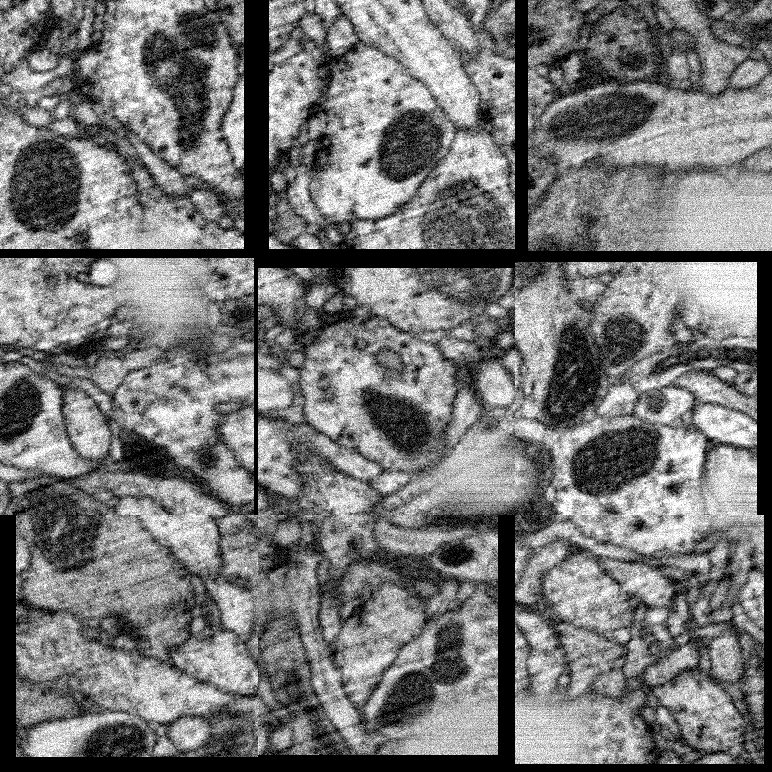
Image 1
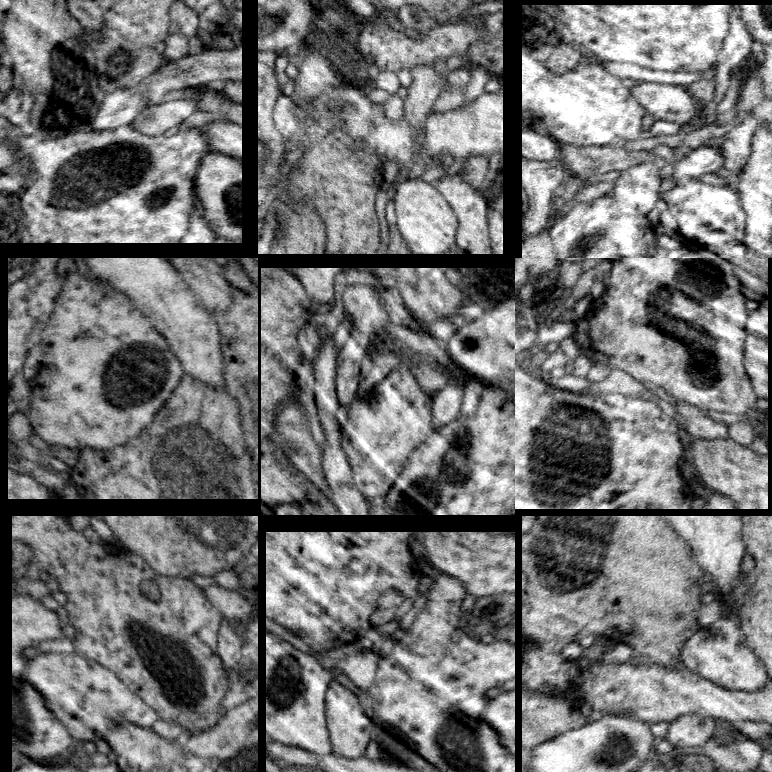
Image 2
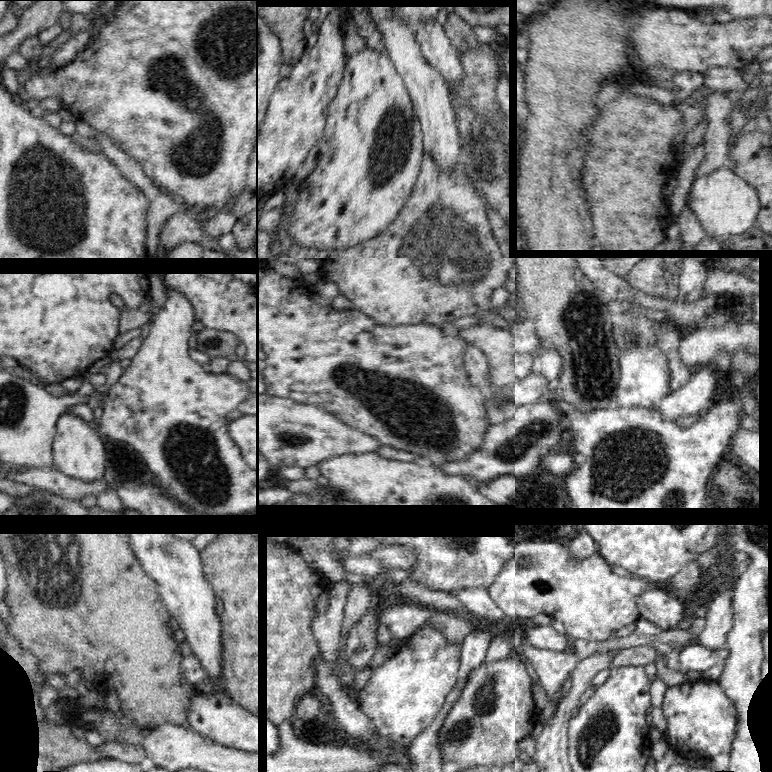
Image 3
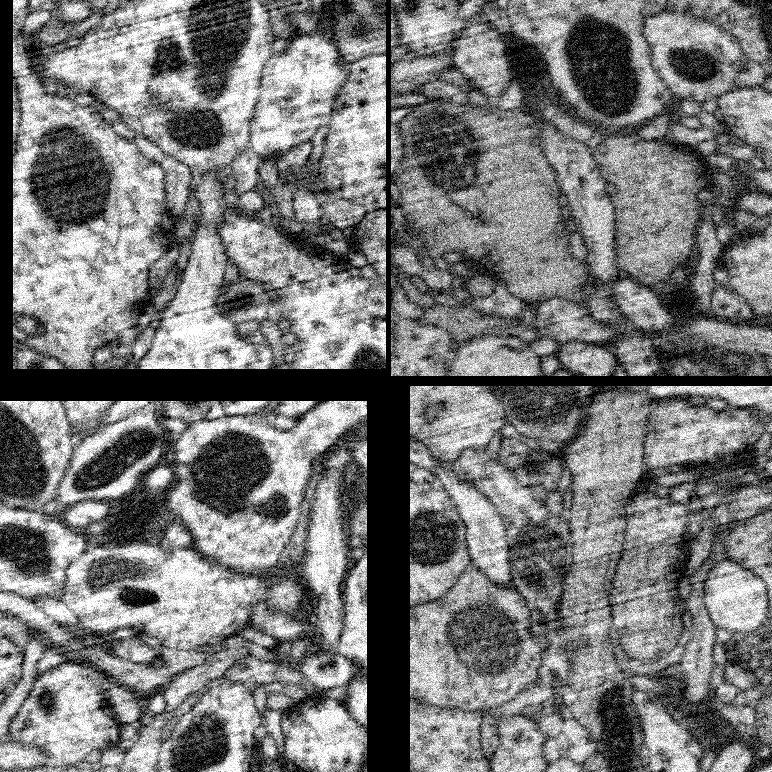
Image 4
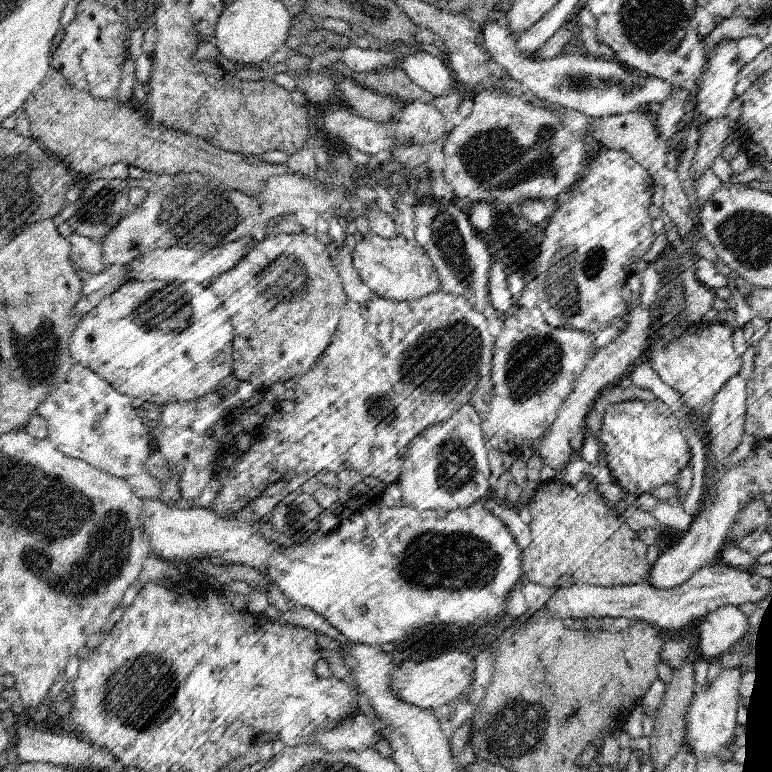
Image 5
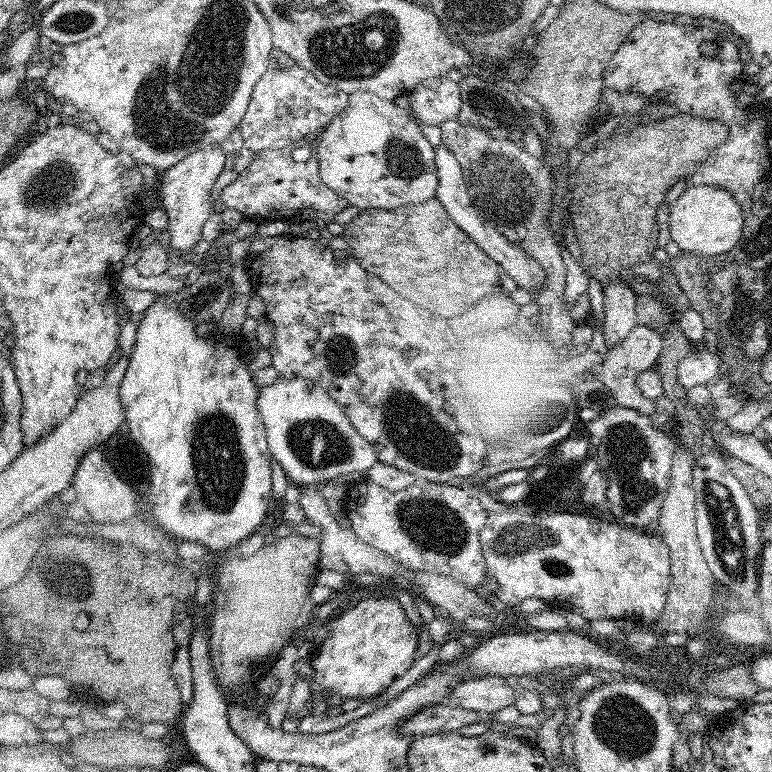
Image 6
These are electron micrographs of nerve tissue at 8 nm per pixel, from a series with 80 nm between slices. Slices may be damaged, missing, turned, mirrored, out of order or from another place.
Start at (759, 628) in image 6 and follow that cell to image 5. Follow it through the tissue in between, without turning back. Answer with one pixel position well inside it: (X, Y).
(673, 108)

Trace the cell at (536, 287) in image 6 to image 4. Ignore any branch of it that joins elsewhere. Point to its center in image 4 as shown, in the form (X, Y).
(487, 540)

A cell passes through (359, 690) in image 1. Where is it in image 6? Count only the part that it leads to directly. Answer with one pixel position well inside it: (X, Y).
(366, 650)

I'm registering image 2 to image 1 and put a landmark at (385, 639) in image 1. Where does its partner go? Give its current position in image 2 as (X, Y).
(397, 431)

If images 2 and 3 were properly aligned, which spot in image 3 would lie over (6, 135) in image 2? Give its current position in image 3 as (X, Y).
(535, 407)

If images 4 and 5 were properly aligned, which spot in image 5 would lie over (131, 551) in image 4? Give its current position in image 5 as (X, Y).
(544, 264)

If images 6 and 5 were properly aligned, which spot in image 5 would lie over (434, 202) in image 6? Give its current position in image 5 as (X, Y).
(219, 286)

